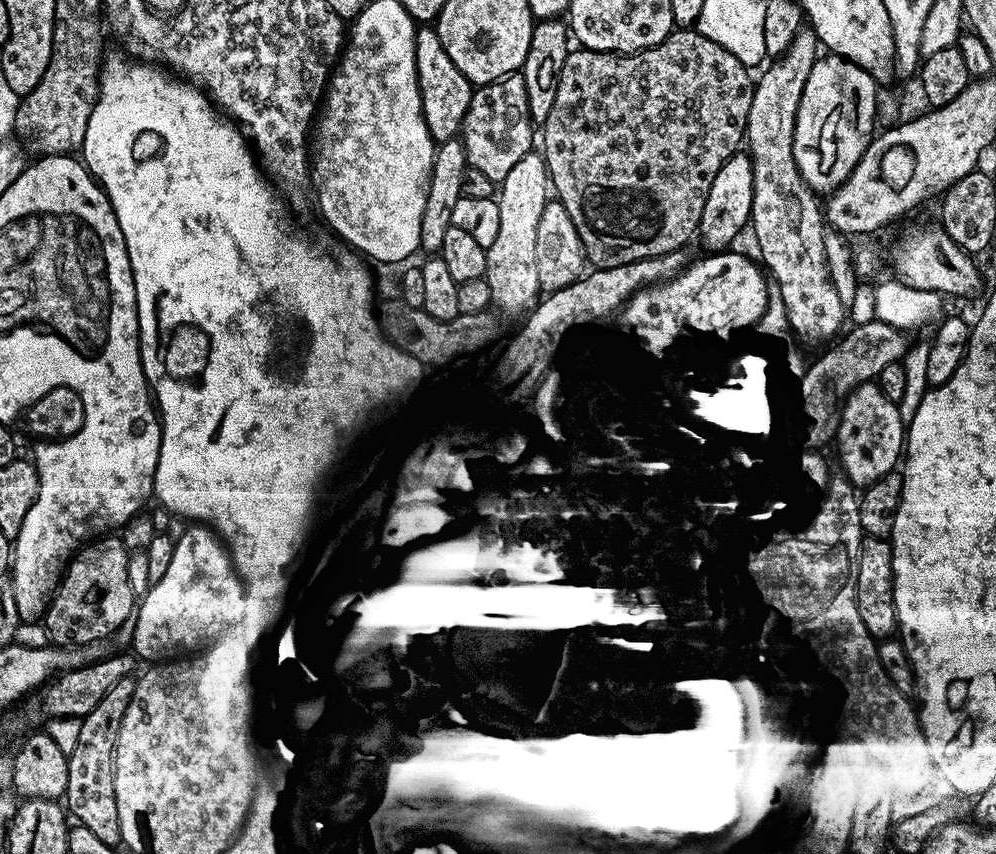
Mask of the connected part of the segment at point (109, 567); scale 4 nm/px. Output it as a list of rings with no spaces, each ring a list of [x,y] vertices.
[[[105,534],[85,543],[76,555],[68,561],[64,575],[48,602],[48,610],[42,617],[42,625],[48,632],[49,641],[56,646],[77,646],[92,644],[95,640],[104,640],[111,632],[116,632],[124,623],[129,623],[134,612],[134,593],[128,582],[128,550],[120,541],[119,535]]]

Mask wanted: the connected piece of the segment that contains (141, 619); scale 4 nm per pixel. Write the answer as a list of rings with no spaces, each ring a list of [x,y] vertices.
[[[188,526],[180,537],[178,535],[175,537],[170,566],[166,566],[166,574],[162,574],[159,582],[151,585],[148,591],[143,593],[141,600],[144,601],[141,604],[139,601],[134,612],[134,623],[131,625],[131,628],[133,627],[131,651],[141,661],[152,660],[148,662],[167,661],[179,653],[176,652],[179,648],[195,649],[205,642],[211,642],[225,635],[231,629],[228,627],[238,623],[240,615],[245,615],[246,612],[240,575],[232,567],[232,558],[228,555],[228,550],[220,537],[207,526]]]

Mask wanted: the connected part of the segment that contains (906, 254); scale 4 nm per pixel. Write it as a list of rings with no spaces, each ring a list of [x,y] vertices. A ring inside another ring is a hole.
[[[943,227],[918,228],[911,232],[892,254],[892,260],[896,263],[895,275],[904,283],[914,286],[920,290],[939,292],[945,297],[948,296],[972,296],[980,288],[980,272],[971,255],[963,252],[950,238],[950,234],[944,232]]]

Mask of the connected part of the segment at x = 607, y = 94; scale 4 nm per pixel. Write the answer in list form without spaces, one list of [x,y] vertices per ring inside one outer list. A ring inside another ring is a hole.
[[[673,30],[658,46],[644,48],[641,52],[591,52],[588,48],[569,51],[566,66],[562,66],[562,74],[558,78],[558,95],[554,97],[554,107],[550,109],[550,118],[546,118],[542,126],[542,155],[548,164],[550,184],[555,195],[565,206],[575,210],[583,223],[585,220],[600,235],[600,244],[608,251],[609,261],[647,260],[650,256],[679,252],[692,235],[697,235],[714,177],[728,159],[741,151],[745,143],[750,102],[754,98],[754,76],[751,74],[750,68],[730,50],[704,37],[697,30]]]

